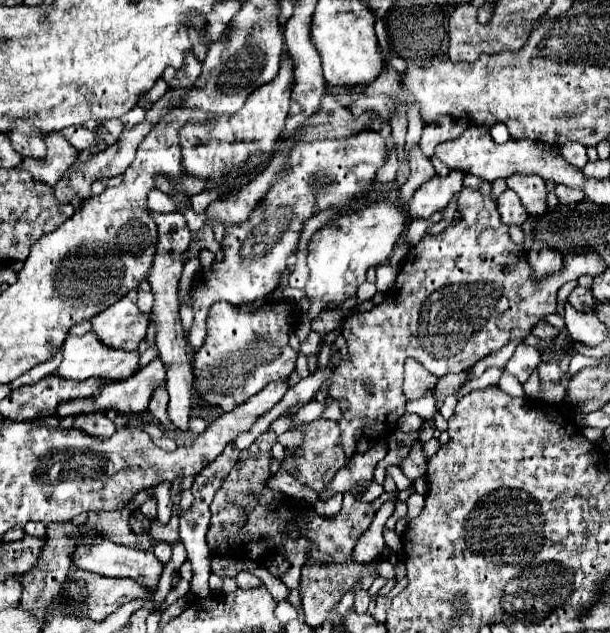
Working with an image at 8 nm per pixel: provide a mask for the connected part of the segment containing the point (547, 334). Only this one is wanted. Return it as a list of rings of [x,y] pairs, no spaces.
[[[539,322],[533,330],[531,330],[537,338],[553,338],[559,334],[559,330],[555,326],[551,326],[549,322]]]

